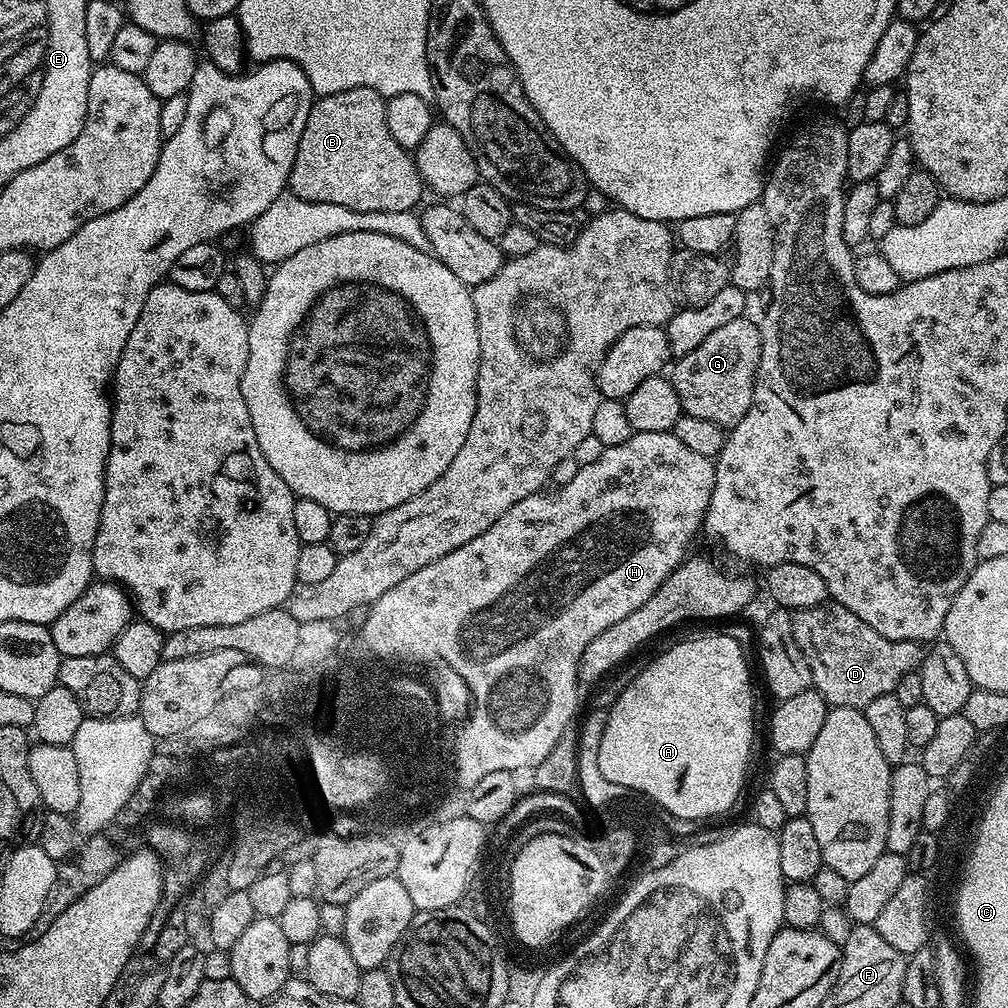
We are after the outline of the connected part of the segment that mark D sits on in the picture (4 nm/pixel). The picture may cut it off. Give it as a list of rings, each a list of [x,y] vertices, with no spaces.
[[[835,602],[825,603],[819,608],[801,608],[793,615],[794,642],[802,650],[806,662],[810,666],[812,687],[822,694],[822,698],[833,708],[864,709],[874,698],[882,698],[895,693],[898,682],[906,674],[917,671],[924,659],[925,649],[914,642],[894,642],[882,638],[878,630],[866,626],[858,614],[850,614],[846,606]]]

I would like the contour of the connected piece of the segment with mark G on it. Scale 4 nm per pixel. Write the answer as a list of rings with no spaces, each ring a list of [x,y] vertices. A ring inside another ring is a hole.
[[[742,315],[734,318],[734,322],[726,322],[726,326],[714,330],[714,334],[708,335],[695,350],[690,350],[690,354],[679,357],[676,365],[671,365],[670,379],[674,390],[678,390],[683,415],[706,418],[706,422],[714,422],[728,430],[748,413],[756,389],[756,372],[760,369],[760,326],[755,319],[748,319],[747,315]]]

